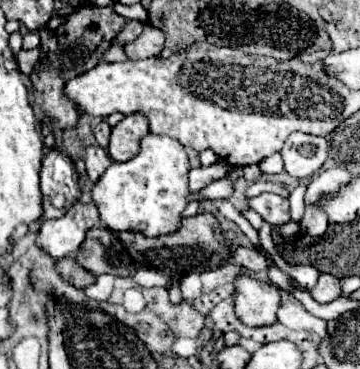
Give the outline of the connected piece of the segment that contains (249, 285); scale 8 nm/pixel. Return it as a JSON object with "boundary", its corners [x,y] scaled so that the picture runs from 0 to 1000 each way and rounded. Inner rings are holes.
{"boundary":[[[664,745],[653,756],[653,848],[692,886],[753,881],[769,870],[775,789],[742,762],[719,762],[697,745]]]}

